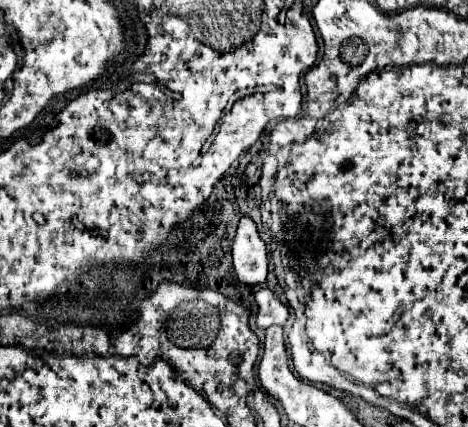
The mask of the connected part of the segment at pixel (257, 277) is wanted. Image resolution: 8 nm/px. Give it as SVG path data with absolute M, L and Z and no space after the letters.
M243 216L233 238L233 266L237 278L249 286L265 284L267 278L267 248L259 238L257 226L249 216Z

